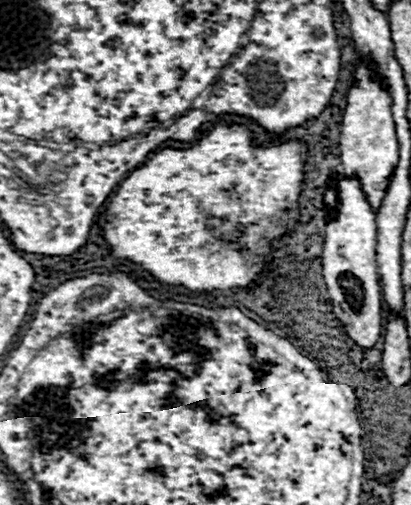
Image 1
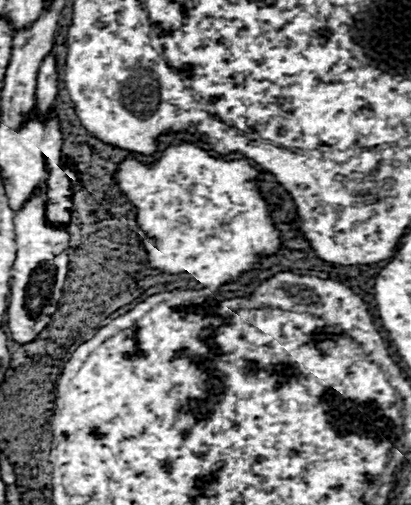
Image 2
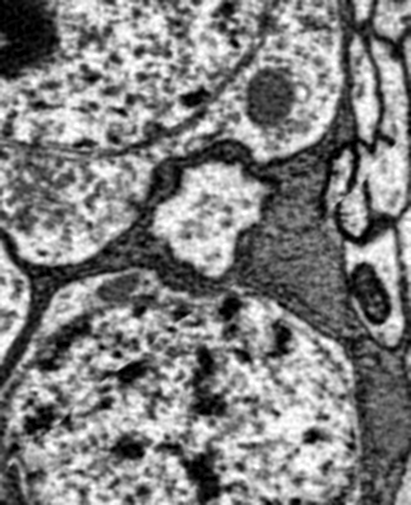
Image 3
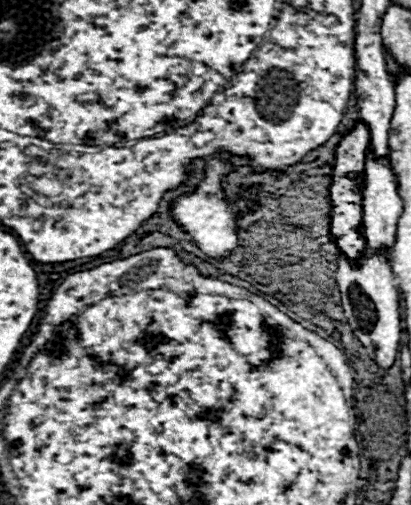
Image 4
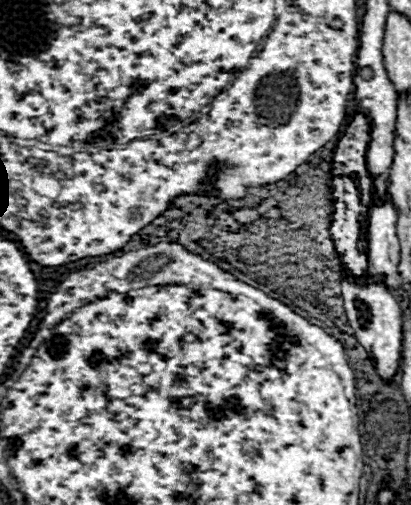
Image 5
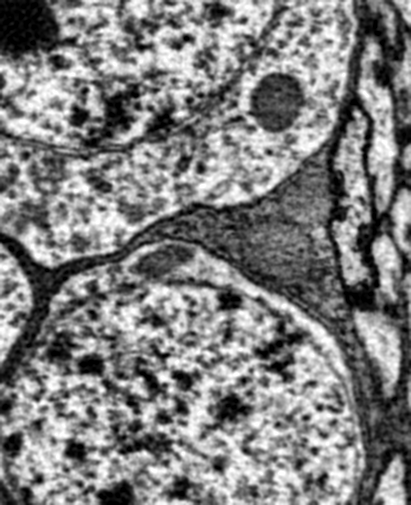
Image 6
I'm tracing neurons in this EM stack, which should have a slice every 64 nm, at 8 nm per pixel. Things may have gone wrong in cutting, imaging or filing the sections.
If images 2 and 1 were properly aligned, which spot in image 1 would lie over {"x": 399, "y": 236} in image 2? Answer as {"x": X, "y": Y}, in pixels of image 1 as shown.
{"x": 7, "y": 230}

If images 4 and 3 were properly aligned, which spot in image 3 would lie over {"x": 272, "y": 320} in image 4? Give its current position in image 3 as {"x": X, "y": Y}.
{"x": 280, "y": 312}

